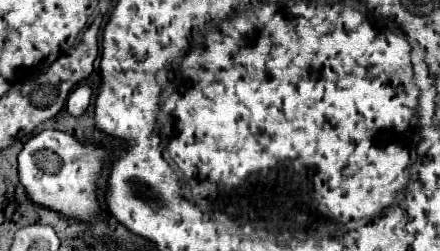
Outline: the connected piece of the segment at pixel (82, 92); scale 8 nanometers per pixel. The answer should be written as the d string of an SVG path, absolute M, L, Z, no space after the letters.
M83 84L77 86L77 88L71 92L69 100L67 100L67 112L69 112L71 116L81 116L81 114L87 110L89 102L91 102L91 94L93 94L91 86L83 86Z

